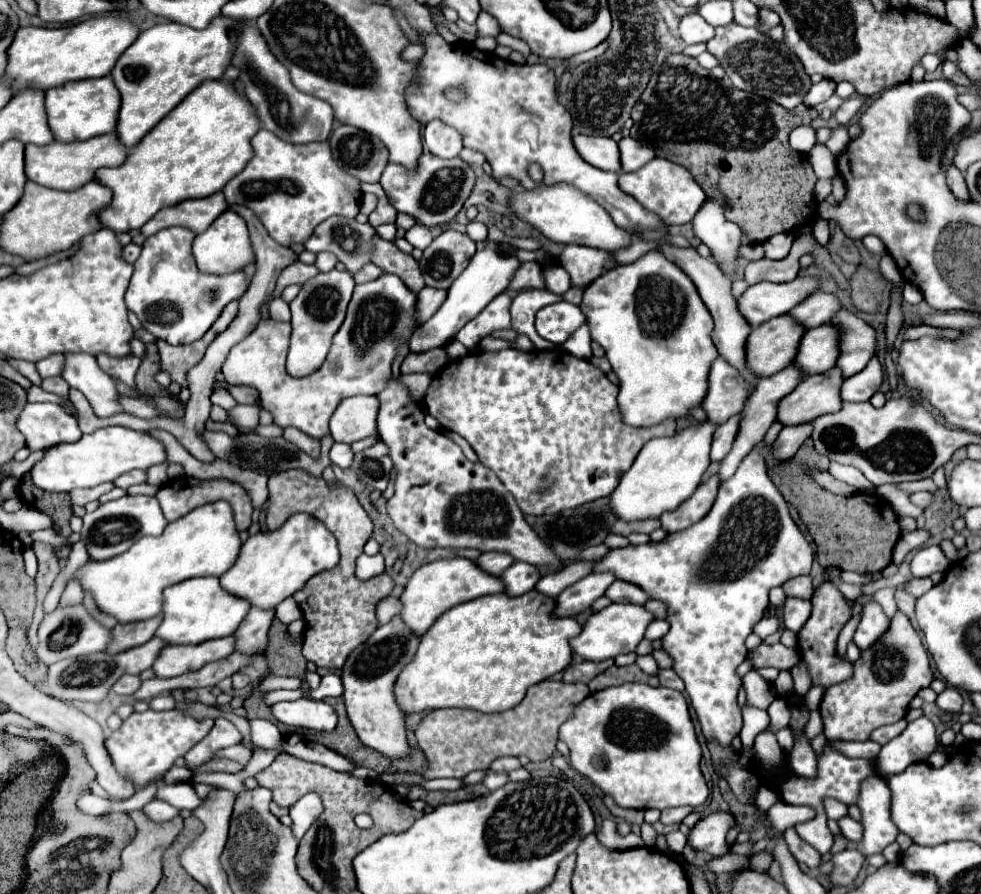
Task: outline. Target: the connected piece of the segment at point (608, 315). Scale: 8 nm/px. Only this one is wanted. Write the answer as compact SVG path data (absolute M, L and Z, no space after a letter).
M650 250L634 264L618 266L602 274L584 290L580 310L588 318L592 340L606 350L606 358L620 378L618 404L624 422L630 426L654 426L664 418L684 418L690 408L700 406L700 398L704 398L704 390L708 390L708 366L718 356L710 338L714 324L696 286L664 254Z

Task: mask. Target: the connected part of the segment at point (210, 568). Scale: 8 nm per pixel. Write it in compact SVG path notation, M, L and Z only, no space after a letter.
M218 500L168 524L160 536L140 538L140 542L116 558L104 562L90 560L76 572L76 578L82 582L84 590L94 594L96 604L116 616L118 622L148 620L160 614L164 588L194 576L222 576L238 560L240 546L242 540L232 506L226 500Z

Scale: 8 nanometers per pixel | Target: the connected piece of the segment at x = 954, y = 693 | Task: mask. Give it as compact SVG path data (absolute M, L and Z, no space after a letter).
M948 686L942 694L938 694L938 700L936 704L940 706L942 712L948 712L948 714L954 714L954 712L960 712L962 710L962 696L956 688Z

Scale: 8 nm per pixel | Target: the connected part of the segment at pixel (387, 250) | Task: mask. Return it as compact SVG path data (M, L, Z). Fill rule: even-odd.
M376 236L376 252L374 252L372 262L380 266L384 272L400 276L402 282L416 294L426 286L418 262L412 256L400 252L394 246L394 242L386 242L380 236Z

